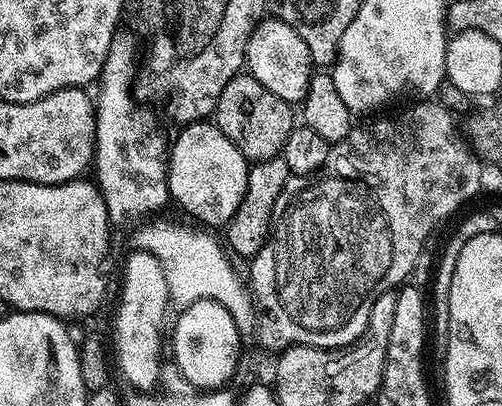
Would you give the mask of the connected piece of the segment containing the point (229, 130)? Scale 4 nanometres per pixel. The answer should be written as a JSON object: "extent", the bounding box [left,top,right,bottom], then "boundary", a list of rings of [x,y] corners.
{"extent":[214,73,294,161],"boundary":[[[241,73],[236,75],[230,81],[226,81],[226,89],[222,89],[222,97],[218,97],[218,105],[214,112],[214,122],[222,133],[231,143],[244,154],[244,158],[249,161],[259,161],[262,159],[272,159],[281,154],[283,147],[286,145],[287,138],[294,128],[292,121],[293,104],[282,101],[278,93],[270,93],[266,85],[262,85],[250,73]]]}

